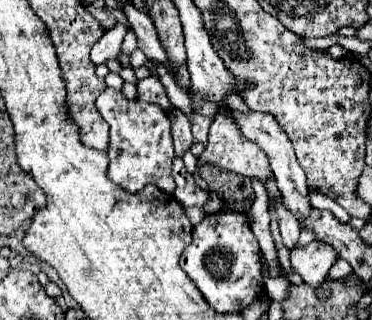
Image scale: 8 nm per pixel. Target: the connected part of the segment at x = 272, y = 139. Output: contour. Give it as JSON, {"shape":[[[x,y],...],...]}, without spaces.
{"shape":[[[234,112],[234,118],[238,120],[240,128],[242,128],[242,134],[250,140],[254,140],[268,156],[270,160],[270,168],[276,176],[276,182],[278,182],[278,190],[284,198],[284,204],[286,208],[290,208],[290,212],[296,214],[296,218],[300,220],[302,216],[306,216],[306,212],[310,210],[310,202],[308,202],[308,186],[306,186],[306,176],[300,168],[300,164],[296,162],[296,154],[294,154],[294,148],[292,148],[292,142],[288,138],[288,134],[280,128],[278,120],[274,116],[270,116],[268,112],[248,112],[248,114],[242,114],[242,112]]]}

